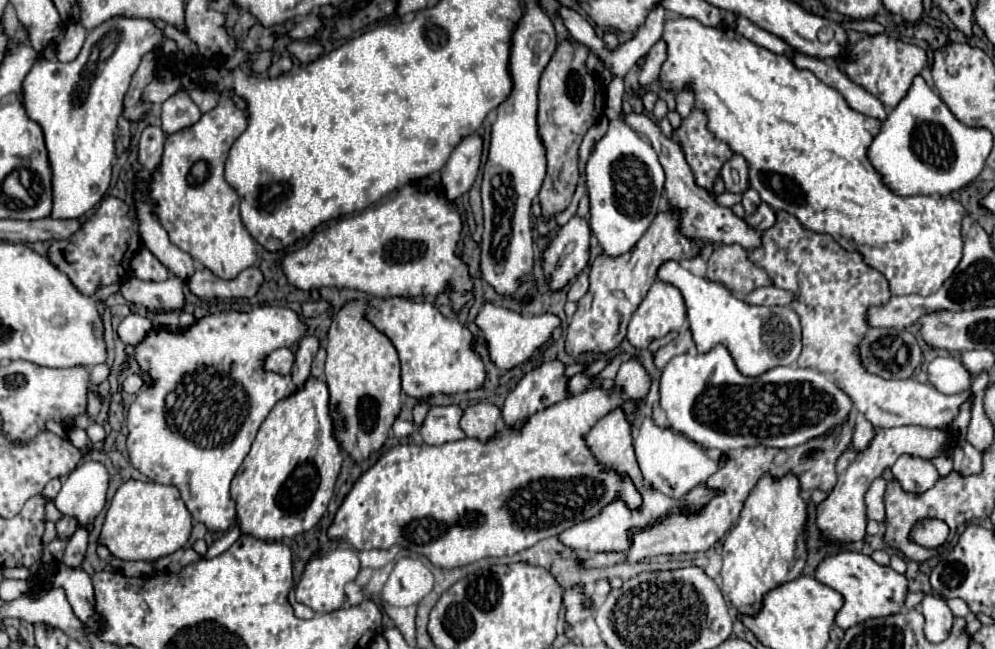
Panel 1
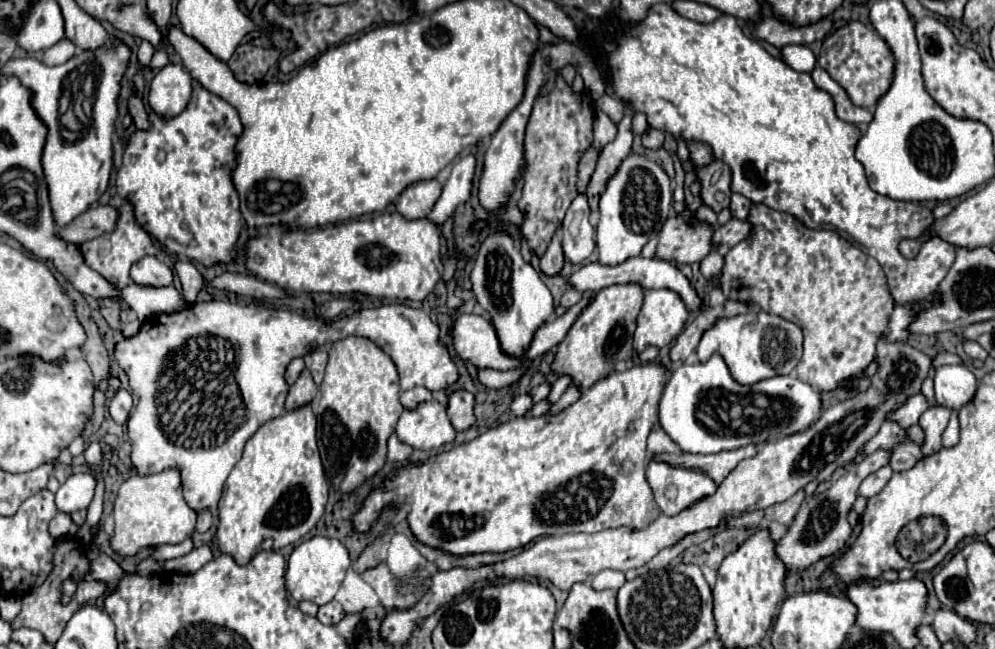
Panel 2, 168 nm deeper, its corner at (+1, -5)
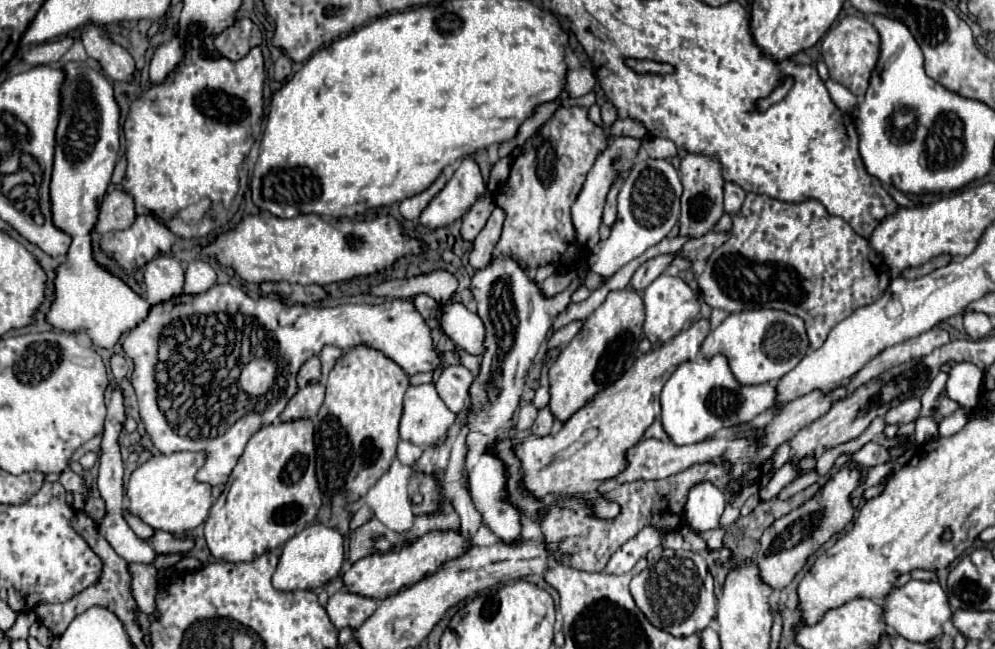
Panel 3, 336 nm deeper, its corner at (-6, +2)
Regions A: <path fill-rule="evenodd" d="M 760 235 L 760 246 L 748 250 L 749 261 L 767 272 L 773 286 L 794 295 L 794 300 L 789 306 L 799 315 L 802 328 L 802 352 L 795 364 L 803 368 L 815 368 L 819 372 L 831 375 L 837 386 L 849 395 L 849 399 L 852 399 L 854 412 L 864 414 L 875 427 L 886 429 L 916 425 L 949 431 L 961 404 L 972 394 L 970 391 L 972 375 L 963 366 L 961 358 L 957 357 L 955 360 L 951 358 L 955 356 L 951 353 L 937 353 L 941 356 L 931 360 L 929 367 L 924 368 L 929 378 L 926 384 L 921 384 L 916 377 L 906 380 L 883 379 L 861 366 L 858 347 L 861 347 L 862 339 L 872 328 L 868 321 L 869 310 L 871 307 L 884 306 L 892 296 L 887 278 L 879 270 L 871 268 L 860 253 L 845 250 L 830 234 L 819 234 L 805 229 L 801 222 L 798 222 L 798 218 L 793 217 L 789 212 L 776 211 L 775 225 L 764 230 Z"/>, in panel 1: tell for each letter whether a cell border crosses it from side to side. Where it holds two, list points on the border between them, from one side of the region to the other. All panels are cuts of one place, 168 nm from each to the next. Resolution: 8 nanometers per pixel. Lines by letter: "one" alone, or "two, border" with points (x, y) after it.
A: two, border (928, 383), (943, 393), (948, 394), (960, 393), (965, 390), (969, 391)

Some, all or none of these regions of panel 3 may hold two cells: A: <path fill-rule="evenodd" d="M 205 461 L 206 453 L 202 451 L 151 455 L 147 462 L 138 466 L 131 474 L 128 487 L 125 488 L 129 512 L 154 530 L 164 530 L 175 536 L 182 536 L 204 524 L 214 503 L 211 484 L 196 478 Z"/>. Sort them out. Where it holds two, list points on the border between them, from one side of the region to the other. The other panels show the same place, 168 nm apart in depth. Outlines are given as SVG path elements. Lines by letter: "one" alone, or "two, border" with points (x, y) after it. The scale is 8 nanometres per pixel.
A: one

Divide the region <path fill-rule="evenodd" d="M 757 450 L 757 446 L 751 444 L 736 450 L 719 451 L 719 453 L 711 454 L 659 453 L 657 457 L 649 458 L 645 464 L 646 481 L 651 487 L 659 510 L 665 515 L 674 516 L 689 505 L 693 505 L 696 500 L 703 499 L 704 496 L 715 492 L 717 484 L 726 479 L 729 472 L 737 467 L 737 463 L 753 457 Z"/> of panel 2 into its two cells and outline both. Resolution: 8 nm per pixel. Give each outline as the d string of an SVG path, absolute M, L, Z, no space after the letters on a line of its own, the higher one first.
M754 444L740 447L736 450L719 451L711 454L667 454L659 453L659 460L667 460L673 465L683 465L687 468L699 468L700 471L707 472L717 484L726 479L729 472L737 467L744 459L753 457L757 453L757 446Z
M656 456L649 458L645 464L645 475L659 510L669 516L680 513L689 505L693 505L696 500L711 495L717 489L717 483L713 481L710 475L707 475L707 472L700 471L699 468L673 465L667 463L667 460L659 460Z

